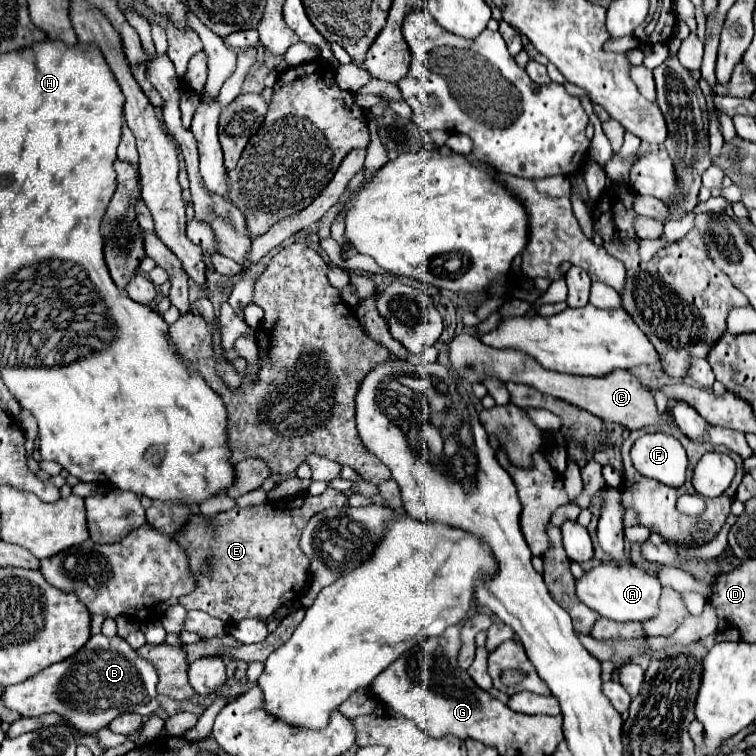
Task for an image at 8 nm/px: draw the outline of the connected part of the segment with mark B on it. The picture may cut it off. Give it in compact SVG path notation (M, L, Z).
M91 635L89 641L65 661L59 661L35 677L5 687L1 701L7 709L19 711L23 717L39 717L43 713L57 713L77 733L89 737L107 727L121 713L151 715L159 707L151 699L151 689L157 685L157 673L151 663L141 659L125 639Z

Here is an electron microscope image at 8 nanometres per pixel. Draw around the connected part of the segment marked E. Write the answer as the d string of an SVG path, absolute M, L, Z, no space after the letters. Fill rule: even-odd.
M329 487L323 495L317 495L317 497L297 495L297 499L283 499L277 503L267 501L263 505L247 507L247 509L233 507L229 511L215 515L213 519L207 519L203 513L189 515L189 521L175 535L175 541L185 551L189 569L197 583L191 593L179 599L179 603L187 611L199 609L221 621L241 621L245 617L267 619L269 615L273 615L273 611L279 605L293 601L307 583L309 559L299 549L299 537L309 517L313 517L317 511L323 511L327 507L345 507L345 505L347 505L347 497Z

